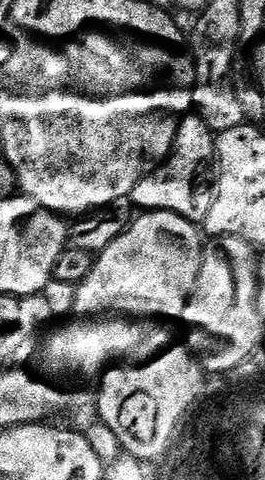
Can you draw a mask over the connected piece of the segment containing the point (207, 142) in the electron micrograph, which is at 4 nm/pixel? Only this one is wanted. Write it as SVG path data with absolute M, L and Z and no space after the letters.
M186 115L177 123L177 134L173 140L173 150L169 156L153 170L152 173L146 175L131 194L131 200L138 210L167 211L179 215L183 219L194 223L204 223L207 215L213 206L213 197L210 196L211 189L205 184L209 181L209 176L214 176L215 166L217 165L217 134L211 131L211 127L207 127L207 123L203 123L203 119L196 115Z

